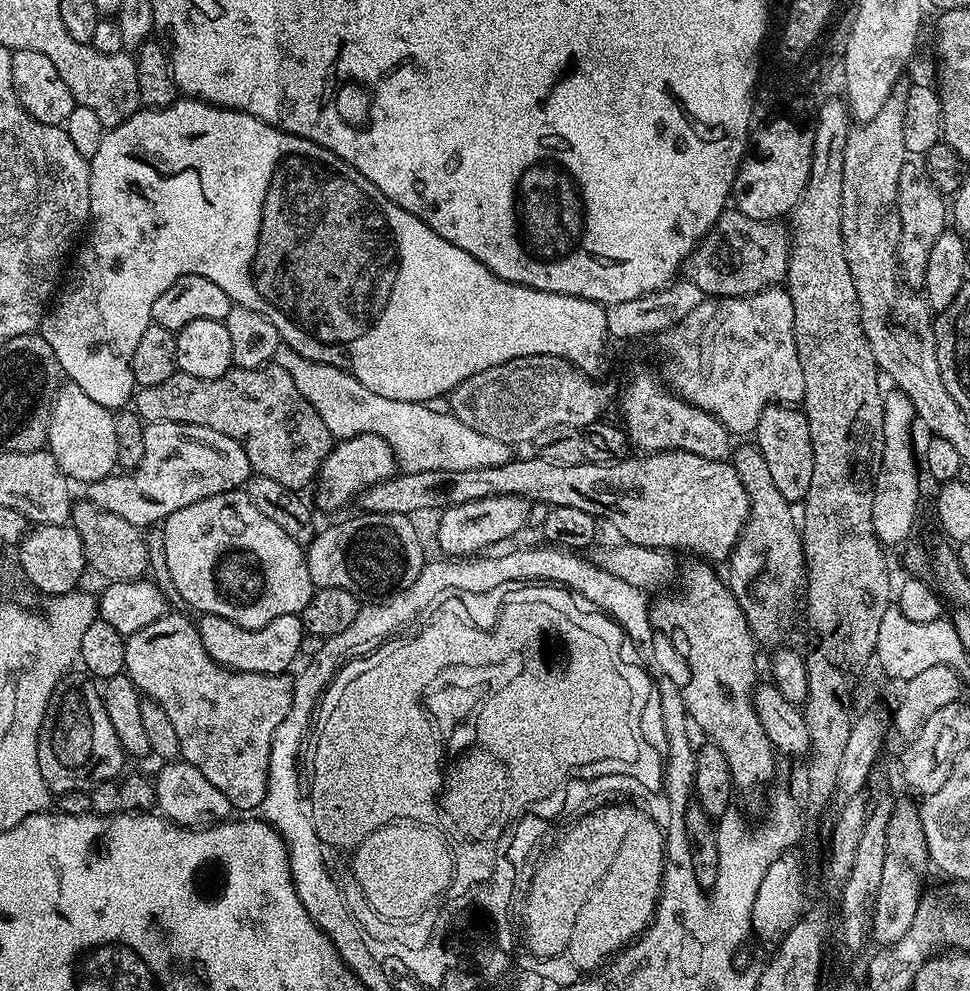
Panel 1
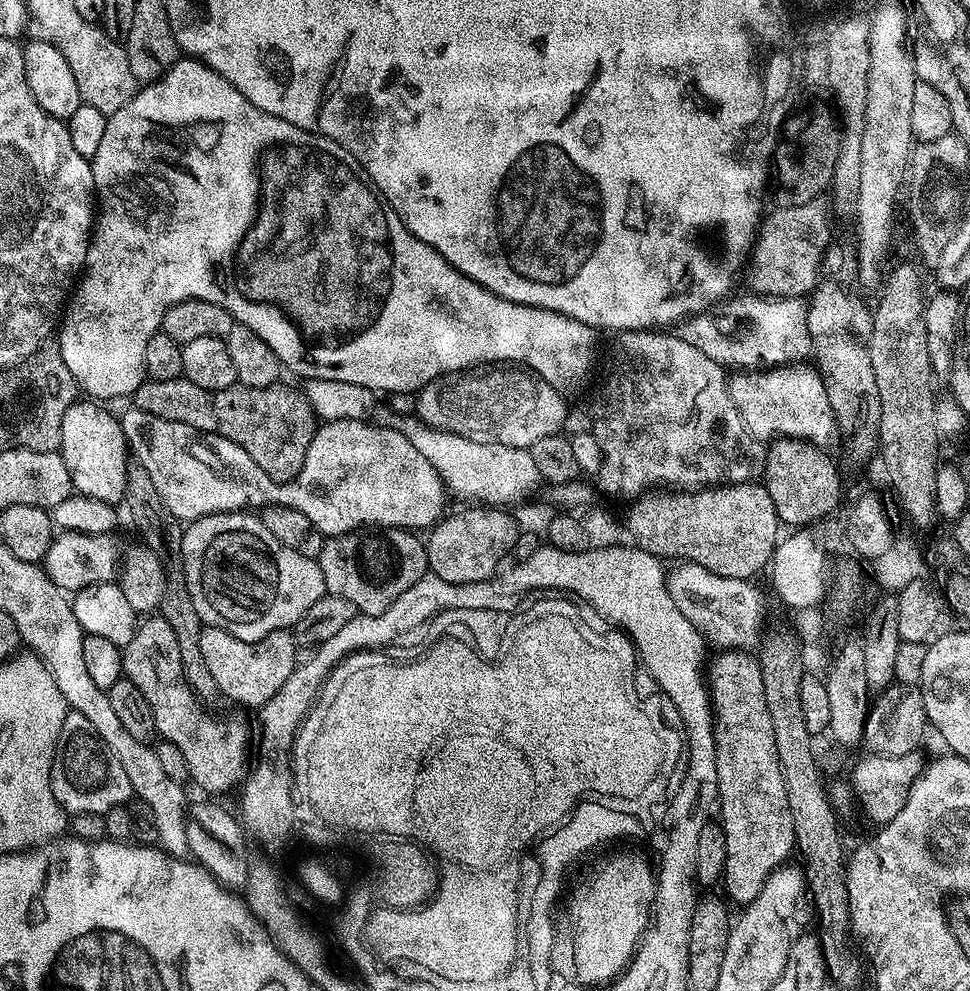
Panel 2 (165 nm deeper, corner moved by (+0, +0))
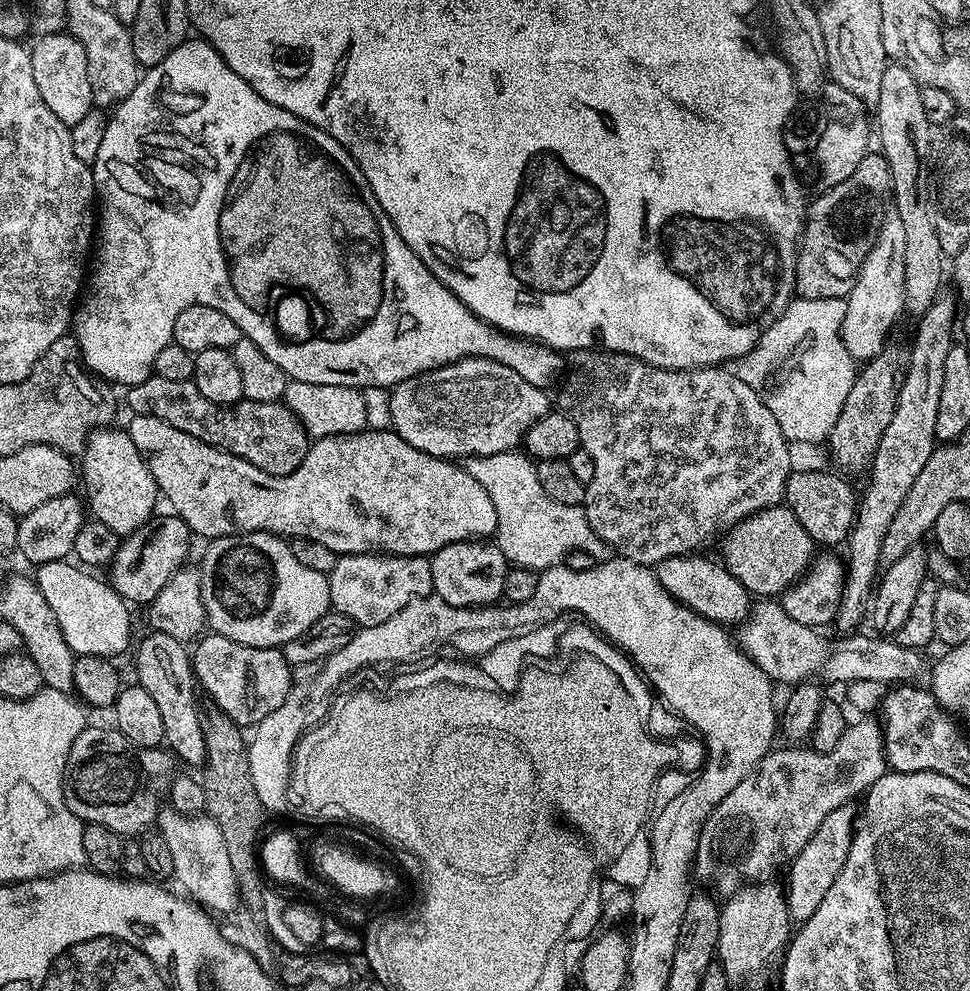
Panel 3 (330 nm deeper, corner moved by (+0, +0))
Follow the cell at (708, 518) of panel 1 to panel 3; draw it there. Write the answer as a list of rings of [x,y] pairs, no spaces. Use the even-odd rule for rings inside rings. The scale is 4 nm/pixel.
[[[787,506],[763,508],[761,512],[739,520],[733,528],[724,533],[722,543],[724,567],[756,598],[783,597],[784,593],[808,571],[808,566],[814,559],[812,536],[806,534],[802,522],[794,518]]]

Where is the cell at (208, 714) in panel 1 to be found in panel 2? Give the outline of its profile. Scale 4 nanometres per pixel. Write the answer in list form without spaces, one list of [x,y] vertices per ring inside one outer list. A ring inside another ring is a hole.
[[[152,614],[147,617],[148,620],[137,627],[136,633],[130,640],[129,644],[122,648],[124,653],[124,676],[134,682],[134,686],[138,686],[138,690],[142,690],[142,694],[146,697],[146,702],[150,702],[150,710],[154,710],[154,726],[156,727],[160,740],[169,740],[174,746],[178,746],[178,751],[186,757],[186,770],[188,771],[188,779],[194,785],[197,784],[204,792],[228,792],[231,788],[239,789],[244,784],[246,777],[250,771],[250,756],[248,760],[248,728],[236,716],[228,716],[225,720],[219,720],[216,716],[211,716],[208,712],[203,712],[201,701],[198,699],[192,687],[184,680],[184,671],[182,670],[182,658],[178,658],[178,641],[174,639],[174,630],[170,630],[170,622],[166,622],[158,614]]]

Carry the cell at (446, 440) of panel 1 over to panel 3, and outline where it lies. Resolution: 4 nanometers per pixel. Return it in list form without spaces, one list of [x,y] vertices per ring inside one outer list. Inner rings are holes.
[[[513,450],[489,456],[469,456],[466,467],[470,478],[486,486],[490,494],[490,502],[494,502],[494,510],[498,514],[494,543],[509,565],[537,570],[554,568],[567,557],[569,552],[585,552],[598,562],[613,559],[611,546],[602,538],[598,538],[598,534],[594,534],[581,505],[566,506],[562,502],[554,502],[554,498],[550,498],[550,494],[542,490],[542,482],[538,482],[536,464],[523,451]]]

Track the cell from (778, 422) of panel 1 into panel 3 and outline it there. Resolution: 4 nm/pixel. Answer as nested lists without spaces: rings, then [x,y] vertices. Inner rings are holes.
[[[793,471],[784,491],[787,508],[792,511],[794,518],[798,518],[798,522],[802,522],[806,534],[810,534],[817,545],[843,545],[856,523],[857,493],[852,493],[851,486],[842,477],[835,476],[840,474],[832,472]]]

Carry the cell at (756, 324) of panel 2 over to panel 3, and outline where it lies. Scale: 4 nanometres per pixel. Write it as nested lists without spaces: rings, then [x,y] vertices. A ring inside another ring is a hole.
[[[796,298],[789,304],[788,308],[773,322],[762,334],[762,338],[752,349],[749,350],[739,360],[735,361],[734,371],[738,378],[742,378],[742,382],[746,382],[746,386],[750,386],[750,390],[754,390],[754,394],[758,394],[758,398],[762,398],[762,402],[766,402],[766,410],[770,410],[770,414],[774,414],[774,418],[778,422],[778,426],[782,430],[782,434],[793,445],[796,444],[820,444],[823,445],[827,441],[828,436],[832,433],[834,422],[838,422],[838,414],[842,414],[842,406],[846,406],[846,394],[850,394],[850,386],[854,386],[856,374],[858,371],[857,361],[852,359],[851,354],[846,350],[846,346],[842,342],[842,318],[846,318],[847,299],[844,298]]]

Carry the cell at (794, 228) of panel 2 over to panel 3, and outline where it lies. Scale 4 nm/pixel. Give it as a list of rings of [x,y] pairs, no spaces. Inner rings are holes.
[[[876,150],[869,151],[867,156],[858,162],[858,170],[846,178],[846,182],[838,182],[838,186],[825,188],[819,193],[816,201],[806,208],[804,230],[800,234],[800,247],[796,254],[796,291],[800,298],[847,298],[852,292],[856,275],[860,272],[866,254],[872,249],[872,243],[882,224],[886,211],[884,199],[887,201],[892,186],[892,175],[888,169],[886,158]]]

